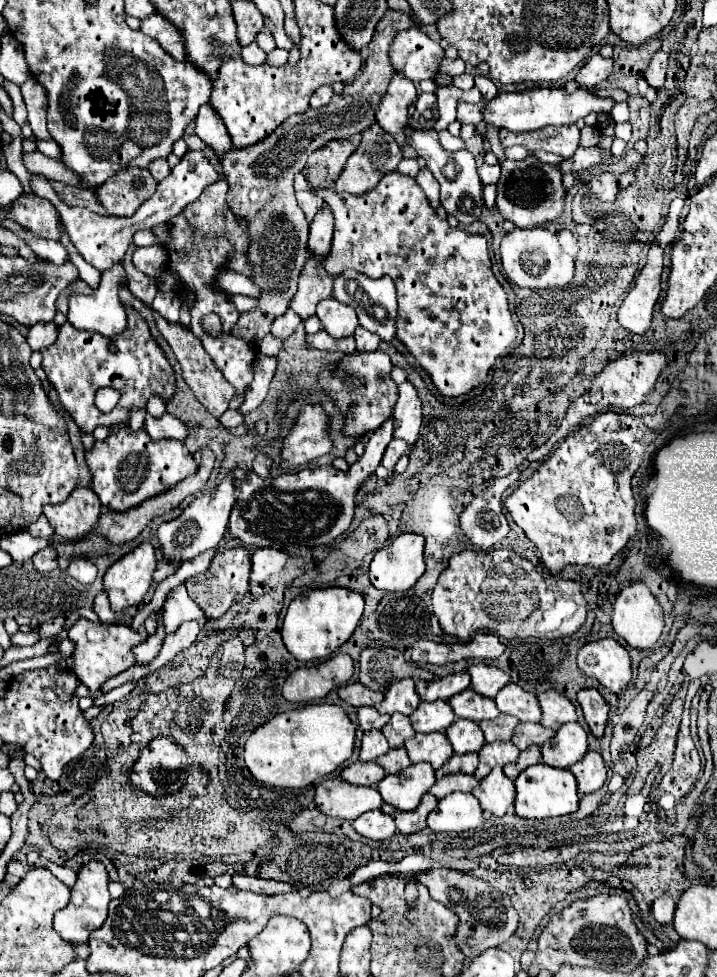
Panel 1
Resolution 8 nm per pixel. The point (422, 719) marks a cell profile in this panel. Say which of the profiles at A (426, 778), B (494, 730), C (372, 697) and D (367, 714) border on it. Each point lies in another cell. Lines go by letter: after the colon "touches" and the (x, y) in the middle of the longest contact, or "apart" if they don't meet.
A: apart
B: apart
C: apart
D: apart

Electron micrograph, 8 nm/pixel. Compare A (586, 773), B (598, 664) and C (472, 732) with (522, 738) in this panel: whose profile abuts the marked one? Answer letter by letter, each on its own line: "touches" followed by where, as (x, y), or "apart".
A: apart
B: apart
C: apart

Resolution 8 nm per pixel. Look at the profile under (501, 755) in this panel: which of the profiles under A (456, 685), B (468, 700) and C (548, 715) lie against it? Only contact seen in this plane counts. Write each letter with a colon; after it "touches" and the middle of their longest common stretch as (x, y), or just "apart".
A: apart
B: apart
C: apart

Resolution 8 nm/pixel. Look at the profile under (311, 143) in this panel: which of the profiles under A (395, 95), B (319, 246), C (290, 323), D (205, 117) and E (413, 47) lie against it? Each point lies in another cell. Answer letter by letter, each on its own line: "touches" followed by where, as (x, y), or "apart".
A: touches (383, 96)
B: touches (307, 241)
C: touches (277, 317)
D: touches (226, 152)
E: touches (395, 36)

